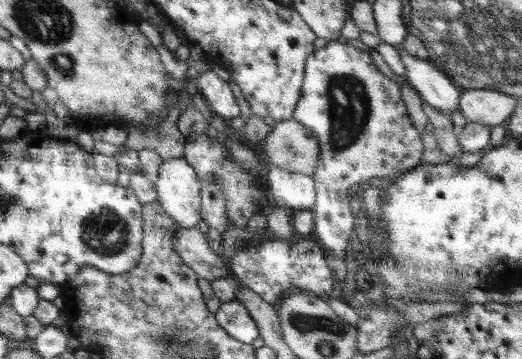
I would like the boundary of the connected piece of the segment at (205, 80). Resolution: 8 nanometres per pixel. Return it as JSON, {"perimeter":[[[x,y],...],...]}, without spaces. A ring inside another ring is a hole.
{"perimeter":[[[203,72],[198,75],[196,83],[215,113],[227,120],[239,116],[241,109],[231,88],[229,88],[229,84],[217,76],[215,72]]]}

